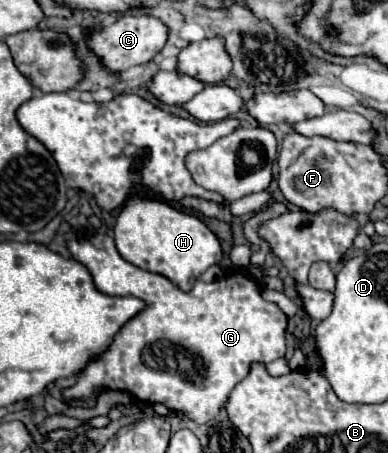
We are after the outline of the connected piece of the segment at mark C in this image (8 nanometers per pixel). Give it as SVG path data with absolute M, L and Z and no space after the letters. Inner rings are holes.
M122 16L112 26L106 26L102 32L96 32L90 40L90 48L104 60L108 70L122 74L134 64L144 64L152 60L168 40L168 26L154 16Z

